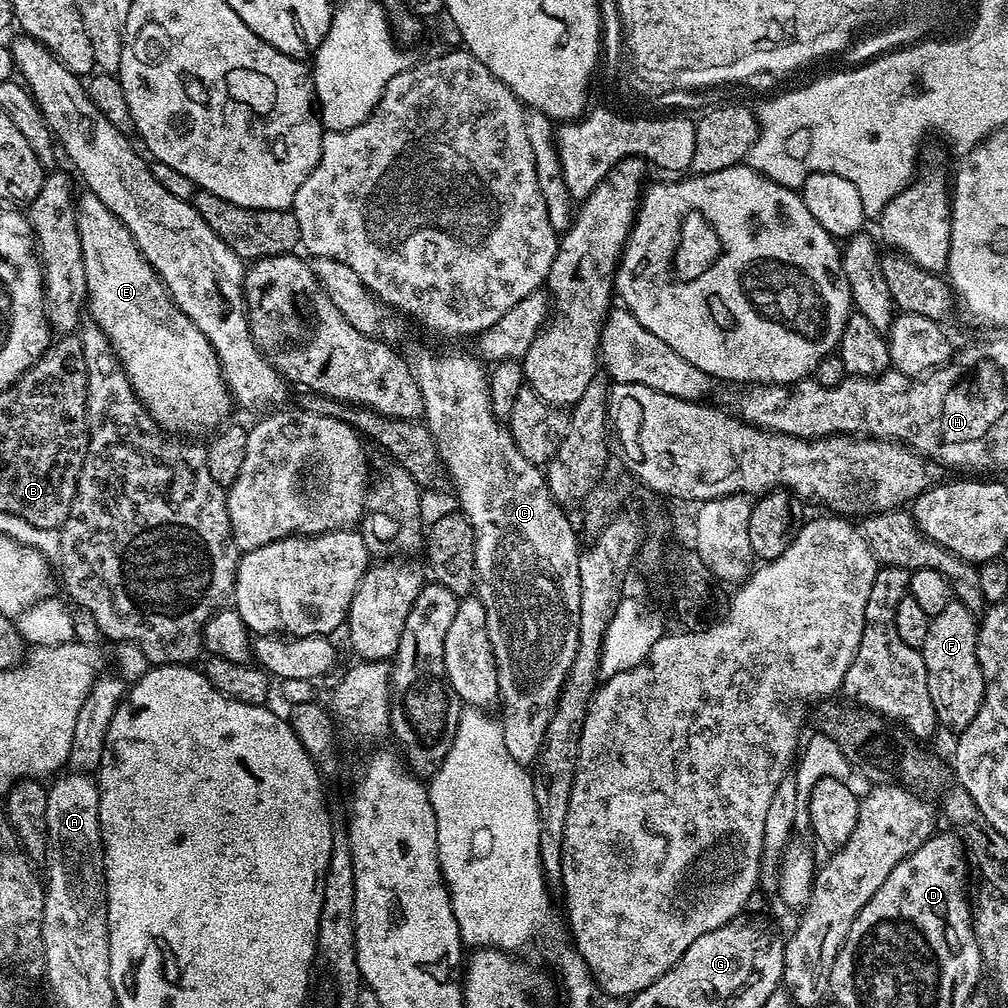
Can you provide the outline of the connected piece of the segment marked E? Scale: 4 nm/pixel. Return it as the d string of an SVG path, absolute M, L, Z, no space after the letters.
M86 190L81 193L76 200L76 209L84 277L88 283L86 308L91 321L106 334L110 346L128 374L134 394L143 402L144 409L151 414L159 428L169 434L207 433L219 428L229 419L228 411L234 408L234 401L224 375L218 370L219 362L214 354L214 346L208 345L206 334L202 334L202 330L198 330L198 326L194 326L194 322L190 322L190 318L184 316L179 306L172 301L158 274L153 272L150 262L146 262L146 258L139 252L130 230L126 230L126 226L98 197Z

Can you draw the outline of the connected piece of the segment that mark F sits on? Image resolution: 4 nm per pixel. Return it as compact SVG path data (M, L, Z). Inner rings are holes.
M958 602L946 606L942 614L932 617L930 631L923 646L926 662L926 686L930 686L930 702L934 706L939 727L953 728L956 734L974 722L984 697L984 672L976 653L977 617Z

